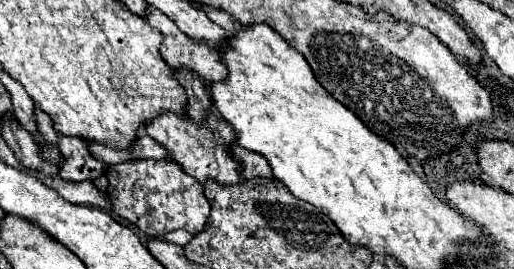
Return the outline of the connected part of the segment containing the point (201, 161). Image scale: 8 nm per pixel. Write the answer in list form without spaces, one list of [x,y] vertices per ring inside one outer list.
[[[165,111],[161,117],[145,125],[145,133],[153,137],[157,143],[161,143],[167,149],[167,159],[175,161],[179,167],[185,169],[187,175],[197,179],[201,185],[209,179],[217,181],[219,185],[237,185],[243,181],[241,177],[241,163],[231,157],[231,145],[235,143],[235,131],[231,125],[215,115],[209,113],[207,121],[203,125],[197,125],[193,119],[181,119],[175,113]]]

